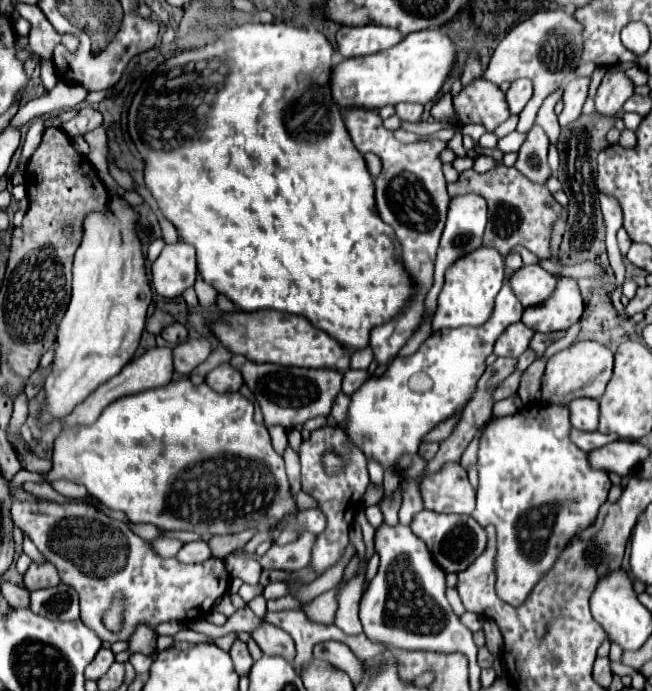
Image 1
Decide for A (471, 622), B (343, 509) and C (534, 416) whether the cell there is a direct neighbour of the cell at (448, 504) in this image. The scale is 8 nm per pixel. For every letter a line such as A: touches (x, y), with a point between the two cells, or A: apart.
A: apart
B: apart
C: touches (475, 503)

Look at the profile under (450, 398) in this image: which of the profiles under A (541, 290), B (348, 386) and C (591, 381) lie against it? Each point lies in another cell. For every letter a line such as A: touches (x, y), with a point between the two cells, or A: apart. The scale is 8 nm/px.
A: touches (515, 294)
B: touches (359, 387)
C: apart

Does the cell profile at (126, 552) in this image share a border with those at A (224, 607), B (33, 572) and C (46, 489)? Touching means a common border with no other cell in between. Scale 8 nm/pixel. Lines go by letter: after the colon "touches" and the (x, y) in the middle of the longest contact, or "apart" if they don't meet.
A: touches (217, 599)
B: touches (55, 568)
C: touches (54, 500)

